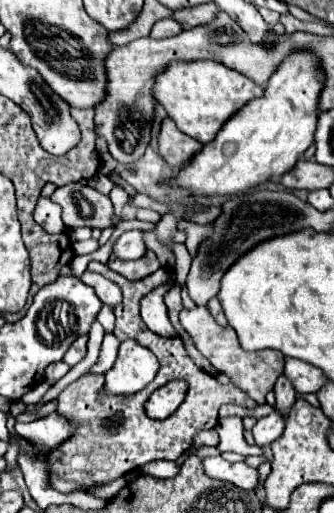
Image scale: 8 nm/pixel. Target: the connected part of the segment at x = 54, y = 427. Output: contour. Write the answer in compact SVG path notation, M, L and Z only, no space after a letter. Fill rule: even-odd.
M50 414L32 422L16 422L16 432L30 440L38 452L50 452L56 444L70 438L74 432L74 426L68 420L62 420L62 416Z

